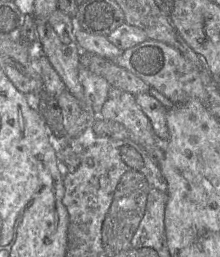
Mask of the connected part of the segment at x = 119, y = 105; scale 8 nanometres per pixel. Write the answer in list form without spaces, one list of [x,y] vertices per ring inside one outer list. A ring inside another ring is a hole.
[[[111,87],[108,99],[101,108],[99,117],[122,124],[130,133],[130,138],[140,146],[153,145],[156,138],[148,117],[136,103],[131,93]]]

